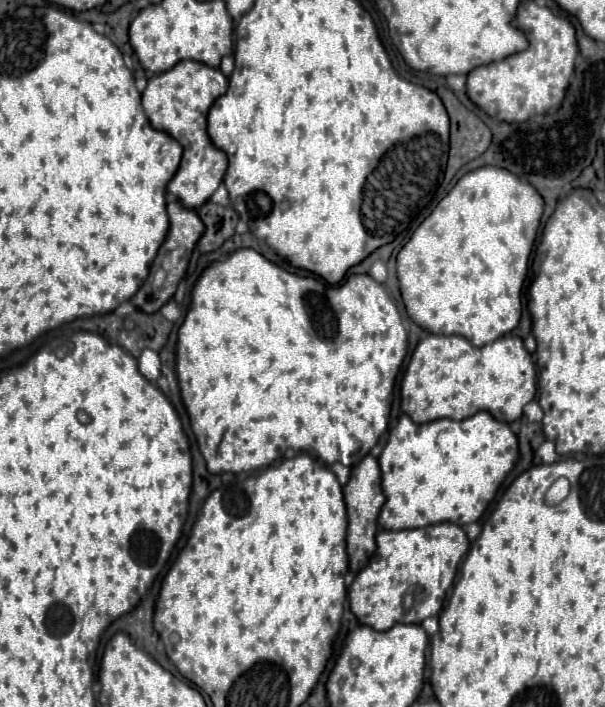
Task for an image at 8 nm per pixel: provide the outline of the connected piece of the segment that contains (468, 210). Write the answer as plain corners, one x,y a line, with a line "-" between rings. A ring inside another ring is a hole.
479,167
463,175
397,255
397,277
407,315
435,335
461,335
475,347
511,333
521,319
521,289
543,207
539,191
503,167

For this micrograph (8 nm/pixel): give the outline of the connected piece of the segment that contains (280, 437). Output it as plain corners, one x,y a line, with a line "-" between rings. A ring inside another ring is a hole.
237,249
225,261
213,263
207,267
193,287
191,309
179,329
177,343
177,381
181,389
183,403
187,407
189,419
193,417
193,433
197,437
199,449
207,461
209,473
253,473
261,467
269,467
277,459
285,455
285,451
305,451
327,465
343,463
345,467
357,465
369,451
379,443
379,439
387,433
389,413
393,401
393,387
401,363
407,355
407,331
403,327
401,315
391,301
387,289
377,283
369,275
351,275
343,287
325,285
323,279
315,277
299,277
289,273
275,263
267,261
253,249

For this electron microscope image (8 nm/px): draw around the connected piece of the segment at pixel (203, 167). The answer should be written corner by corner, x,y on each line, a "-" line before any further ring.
179,61
173,69
151,77
141,97
153,129
171,135
183,145
183,161
167,189
177,195
187,209
201,207
217,191
225,177
227,157
211,143
207,135
207,111
211,103
227,91
227,87
229,81
219,69
199,61

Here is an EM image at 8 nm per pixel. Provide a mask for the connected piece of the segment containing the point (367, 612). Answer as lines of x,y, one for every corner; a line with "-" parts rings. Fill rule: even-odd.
437,523
405,531
379,531
373,561
369,561
369,565
355,577
349,589
351,611
357,615
361,625
369,625
377,631
391,629
395,623
421,623
427,617
439,615
445,595
451,589
459,563
467,551
469,539
455,523
-
417,587
421,589
421,603
405,609
405,595

